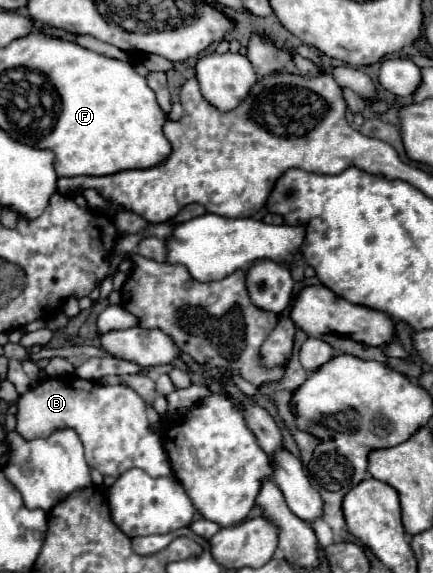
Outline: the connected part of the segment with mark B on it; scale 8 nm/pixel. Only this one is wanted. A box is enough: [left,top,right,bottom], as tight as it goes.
[16,375,174,477]

